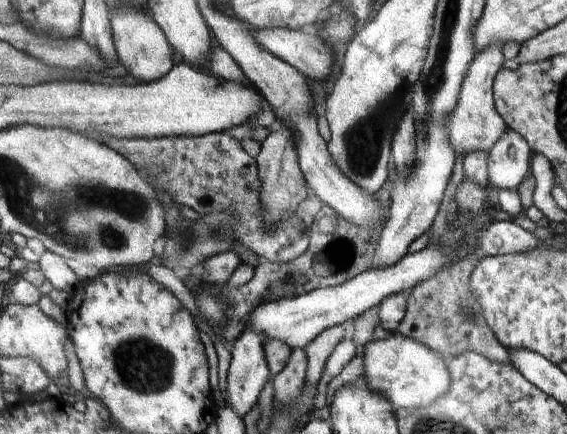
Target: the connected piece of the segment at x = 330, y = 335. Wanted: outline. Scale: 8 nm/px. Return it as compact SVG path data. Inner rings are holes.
M349 323L332 326L323 330L315 340L307 344L304 348L305 354L307 354L307 376L305 376L304 386L317 388L327 358L333 352L335 345L350 335L350 328Z

